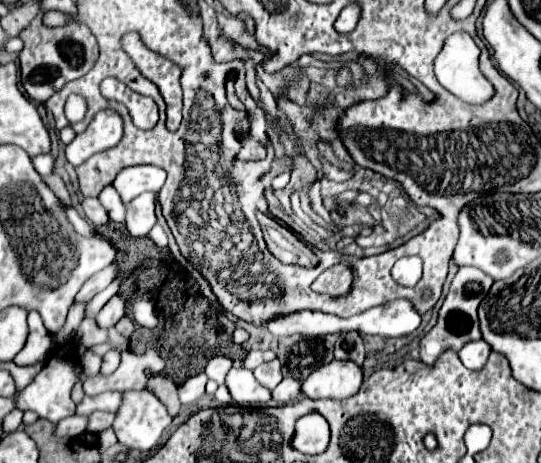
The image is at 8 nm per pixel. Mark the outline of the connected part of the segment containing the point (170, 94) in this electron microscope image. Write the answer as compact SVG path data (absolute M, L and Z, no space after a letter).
M127 33L121 39L123 51L133 59L137 69L157 85L161 91L165 105L167 105L167 129L177 131L181 123L181 107L183 107L183 97L181 97L181 67L177 63L171 63L167 57L153 53L147 49L137 33Z

